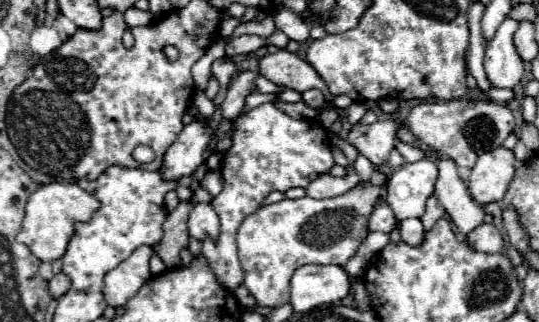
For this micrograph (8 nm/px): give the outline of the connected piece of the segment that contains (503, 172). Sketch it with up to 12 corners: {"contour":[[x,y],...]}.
{"contour":[[503,146],[483,152],[467,190],[479,204],[501,202],[515,174]]}

